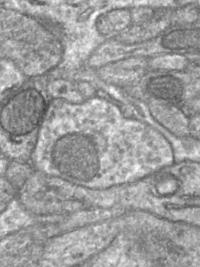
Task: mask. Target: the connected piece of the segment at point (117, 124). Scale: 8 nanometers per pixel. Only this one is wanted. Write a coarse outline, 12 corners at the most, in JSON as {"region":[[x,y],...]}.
{"region":[[98,97],[51,99],[30,163],[92,189],[174,164]]}

